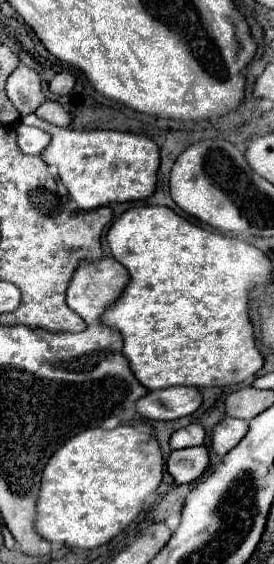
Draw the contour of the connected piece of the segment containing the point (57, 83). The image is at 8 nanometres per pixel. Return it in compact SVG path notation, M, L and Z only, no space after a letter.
M61 72L49 82L49 90L59 96L69 94L73 90L73 86L75 86L75 76L71 72Z

